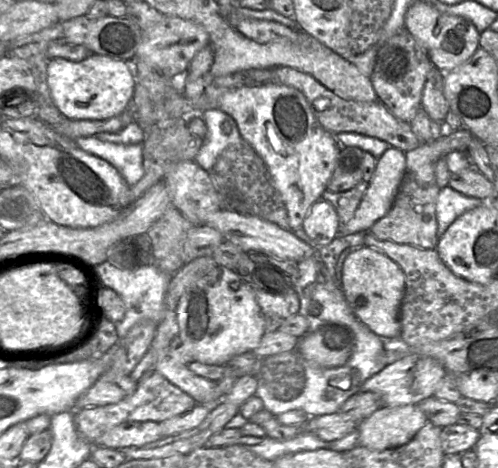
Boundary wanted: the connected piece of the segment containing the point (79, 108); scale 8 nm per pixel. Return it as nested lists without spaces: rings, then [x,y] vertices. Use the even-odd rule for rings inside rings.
[[[96,54],[80,62],[50,60],[47,81],[55,106],[70,120],[106,120],[119,116],[129,108],[136,83],[130,63]]]

